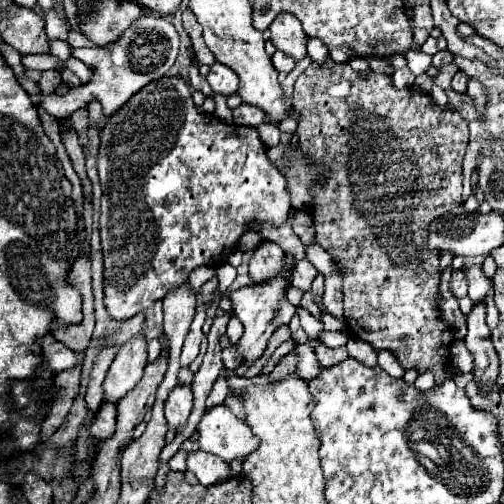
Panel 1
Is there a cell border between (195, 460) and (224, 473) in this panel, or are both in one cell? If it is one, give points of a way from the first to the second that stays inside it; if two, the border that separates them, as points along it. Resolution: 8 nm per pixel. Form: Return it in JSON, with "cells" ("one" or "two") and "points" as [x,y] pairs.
{"cells":"one","points":[[208,472]]}

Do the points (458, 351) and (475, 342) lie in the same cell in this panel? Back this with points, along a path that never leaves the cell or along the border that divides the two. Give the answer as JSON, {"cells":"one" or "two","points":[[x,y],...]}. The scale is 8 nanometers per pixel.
{"cells":"two","points":[[463,341],[465,343],[466,349],[468,349],[468,351],[472,354],[473,357],[474,368],[472,374]]}

